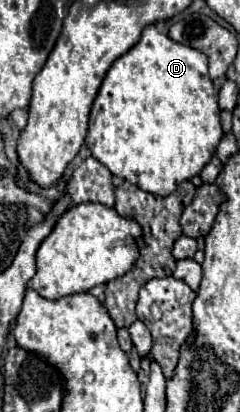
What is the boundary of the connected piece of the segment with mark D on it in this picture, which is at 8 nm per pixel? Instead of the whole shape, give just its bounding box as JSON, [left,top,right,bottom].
[86,25,222,197]

